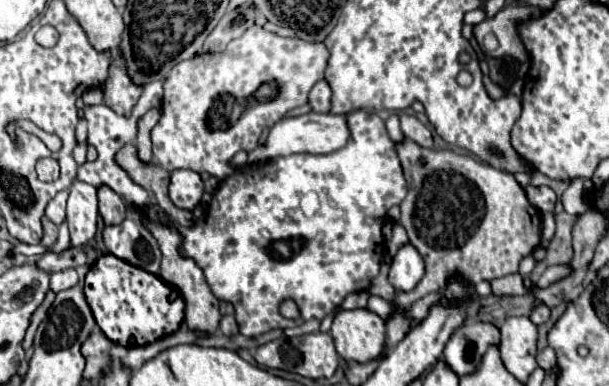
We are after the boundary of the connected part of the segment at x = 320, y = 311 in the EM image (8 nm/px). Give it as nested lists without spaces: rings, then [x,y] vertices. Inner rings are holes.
[[[355,110],[347,116],[347,124],[349,124],[349,140],[343,148],[339,148],[337,152],[331,152],[331,154],[293,154],[293,156],[281,156],[281,158],[273,158],[261,166],[243,166],[241,170],[235,170],[229,178],[225,178],[221,182],[221,186],[215,190],[213,194],[213,200],[211,204],[207,206],[205,214],[203,214],[203,220],[201,222],[195,222],[193,226],[189,228],[179,228],[181,232],[181,248],[179,248],[179,254],[183,258],[191,258],[195,260],[195,264],[205,272],[205,278],[209,282],[209,288],[211,292],[215,294],[215,298],[219,300],[225,300],[225,302],[231,302],[235,306],[235,320],[239,324],[239,332],[243,336],[249,336],[249,338],[255,338],[259,334],[265,334],[273,328],[289,328],[289,326],[301,326],[303,322],[311,320],[311,318],[317,318],[317,320],[323,320],[327,314],[335,312],[341,308],[343,300],[347,294],[351,292],[357,292],[357,290],[367,290],[371,286],[371,280],[377,276],[379,272],[379,262],[381,262],[381,256],[383,256],[383,244],[385,244],[385,238],[383,238],[383,224],[385,224],[385,216],[387,216],[387,210],[395,204],[401,204],[401,200],[405,198],[407,194],[407,182],[405,182],[405,176],[403,176],[403,168],[401,168],[401,162],[397,158],[397,150],[395,150],[395,142],[389,138],[387,134],[387,128],[385,128],[385,122],[375,114],[375,112],[365,112],[365,110]],[[309,192],[315,192],[319,196],[319,210],[311,216],[307,216],[301,208],[301,198]],[[285,300],[293,300],[299,308],[299,318],[297,320],[289,320],[285,316],[281,316],[279,312],[279,306],[281,302]]]

